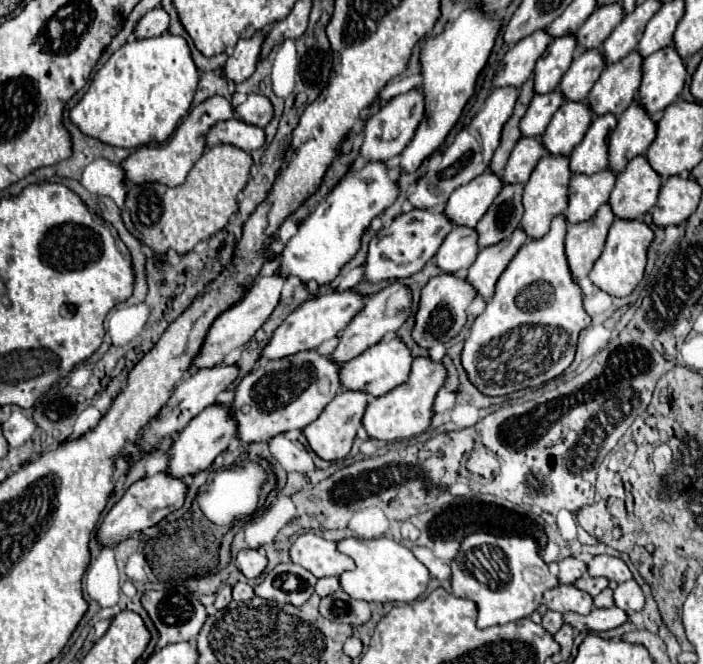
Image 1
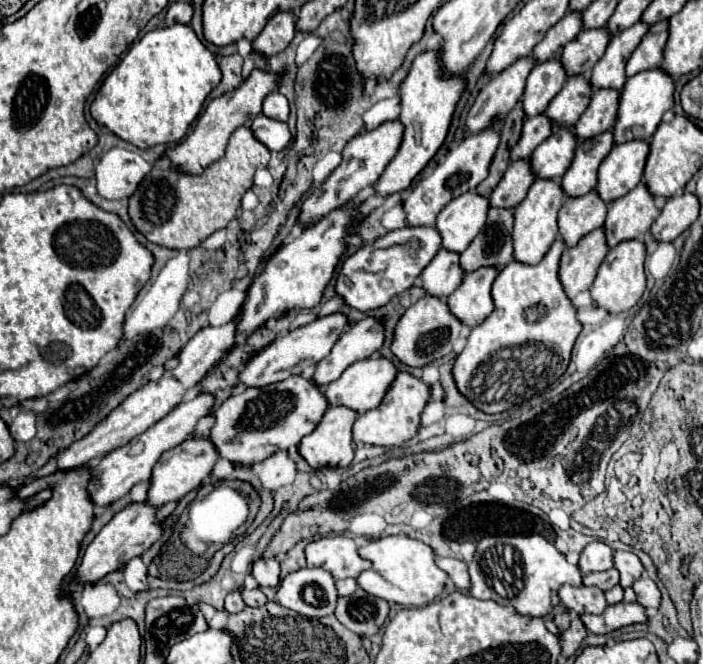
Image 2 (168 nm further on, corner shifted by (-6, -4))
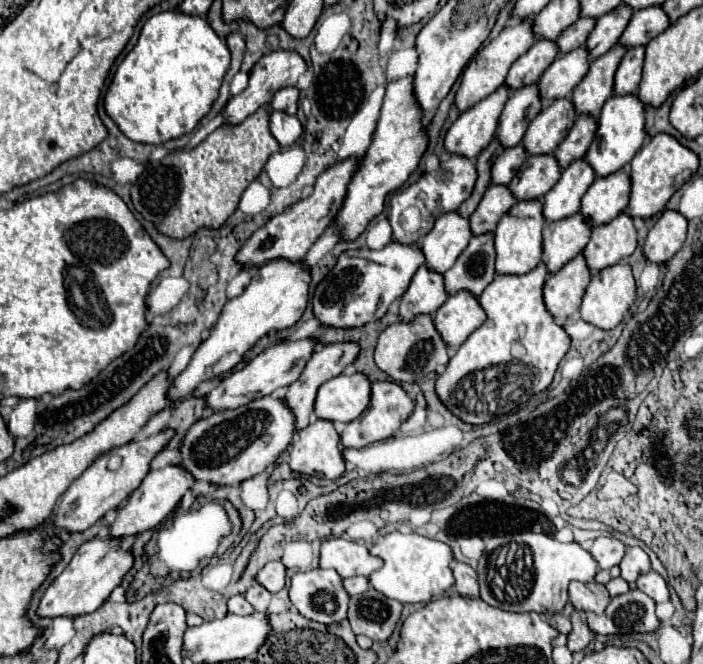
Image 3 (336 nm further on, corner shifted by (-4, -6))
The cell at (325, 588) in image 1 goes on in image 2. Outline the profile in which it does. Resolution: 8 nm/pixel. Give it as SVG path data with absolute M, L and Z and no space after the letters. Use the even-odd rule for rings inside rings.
M344 578L336 582L336 588L338 588L338 596L350 596L358 588L358 582L356 578Z

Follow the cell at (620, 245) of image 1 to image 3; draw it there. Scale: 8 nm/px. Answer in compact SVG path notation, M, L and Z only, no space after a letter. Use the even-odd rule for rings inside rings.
M628 262L614 264L610 268L602 268L602 272L596 272L592 276L582 300L580 318L602 330L610 330L622 322L634 300L636 300L636 280L632 276L632 266Z

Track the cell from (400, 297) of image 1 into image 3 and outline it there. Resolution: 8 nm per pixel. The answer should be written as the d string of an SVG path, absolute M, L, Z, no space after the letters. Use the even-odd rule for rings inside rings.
M358 342L324 344L320 352L318 350L314 352L300 378L294 384L290 384L290 390L284 396L286 404L292 408L296 416L296 430L308 426L308 416L314 410L318 388L326 380L342 374L346 366L354 362L354 356L358 356L358 352L360 352Z

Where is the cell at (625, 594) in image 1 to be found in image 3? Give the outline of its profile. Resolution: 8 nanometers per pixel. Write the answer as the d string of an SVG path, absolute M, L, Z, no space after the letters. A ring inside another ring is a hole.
M650 570L648 574L642 574L642 576L636 580L636 588L642 590L642 592L646 592L656 604L670 600L670 592L668 592L666 580L664 580L660 574L656 574L654 570Z

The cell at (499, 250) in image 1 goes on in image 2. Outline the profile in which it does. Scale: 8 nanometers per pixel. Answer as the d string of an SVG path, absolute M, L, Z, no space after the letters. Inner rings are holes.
M474 270L472 274L466 274L462 278L462 284L446 298L446 304L448 304L448 310L452 312L452 316L456 316L462 324L474 328L478 324L482 324L494 310L494 302L492 302L492 282L496 278L498 270Z

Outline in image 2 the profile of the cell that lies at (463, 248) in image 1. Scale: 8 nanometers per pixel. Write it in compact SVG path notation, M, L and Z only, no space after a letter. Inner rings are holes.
M438 250L432 262L420 274L420 286L428 296L448 298L462 282L460 274L460 256L448 254L448 250Z

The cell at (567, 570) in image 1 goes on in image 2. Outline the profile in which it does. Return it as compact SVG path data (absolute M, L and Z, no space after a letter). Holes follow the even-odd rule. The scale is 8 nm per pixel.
M600 540L590 542L582 554L580 554L580 562L578 562L580 570L586 572L602 572L614 566L614 554L612 548Z

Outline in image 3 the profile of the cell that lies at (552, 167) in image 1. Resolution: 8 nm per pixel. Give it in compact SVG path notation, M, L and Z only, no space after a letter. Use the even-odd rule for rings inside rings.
M522 200L512 206L500 220L494 236L496 272L498 274L528 274L542 260L542 230L546 218L542 214L542 200Z

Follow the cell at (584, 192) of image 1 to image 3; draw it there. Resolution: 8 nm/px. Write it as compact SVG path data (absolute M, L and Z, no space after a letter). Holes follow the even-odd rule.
M576 212L574 216L568 216L566 220L554 220L544 226L544 262L548 266L548 272L554 274L560 270L568 260L572 260L584 246L586 240L590 240L590 220L582 216L582 212Z

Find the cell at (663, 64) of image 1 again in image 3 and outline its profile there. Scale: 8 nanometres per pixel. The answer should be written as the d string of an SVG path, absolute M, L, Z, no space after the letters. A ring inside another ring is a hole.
M636 92L626 94L626 96L614 94L610 100L606 100L598 122L600 122L598 138L596 138L596 142L592 142L592 146L586 154L586 160L596 170L598 176L608 176L608 174L616 172L618 168L626 166L634 158L634 154L642 148L642 144L648 136L648 132L646 132L646 104L638 98Z

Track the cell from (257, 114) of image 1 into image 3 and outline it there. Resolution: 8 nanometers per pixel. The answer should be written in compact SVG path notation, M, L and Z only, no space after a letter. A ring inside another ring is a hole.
M280 88L280 90L274 94L270 106L272 106L274 110L282 110L282 112L294 116L296 110L298 110L298 104L296 104L296 102L298 102L298 88Z

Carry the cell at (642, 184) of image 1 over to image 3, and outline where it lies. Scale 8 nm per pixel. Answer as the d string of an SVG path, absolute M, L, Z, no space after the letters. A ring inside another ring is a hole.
M628 212L618 214L608 224L592 230L592 238L584 248L586 262L592 272L626 260L638 246L638 230Z

